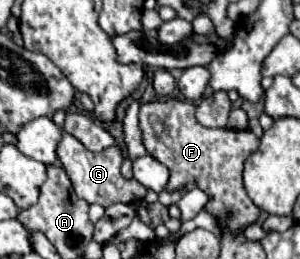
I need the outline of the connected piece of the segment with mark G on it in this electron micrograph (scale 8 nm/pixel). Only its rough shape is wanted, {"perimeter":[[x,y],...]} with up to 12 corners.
{"perimeter":[[63,133],[57,157],[75,193],[109,207],[147,191],[123,179],[117,147],[91,153]]}

